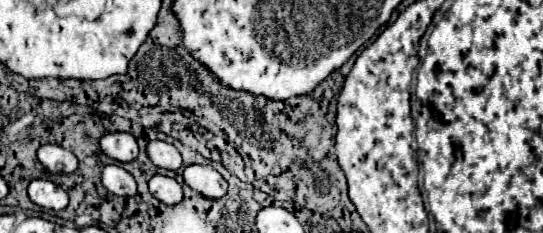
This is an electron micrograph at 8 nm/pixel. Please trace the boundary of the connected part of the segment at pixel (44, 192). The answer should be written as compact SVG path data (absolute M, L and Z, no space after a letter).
M36 179L28 185L28 195L30 201L44 207L44 209L52 209L52 211L62 211L68 207L68 193L46 179Z

